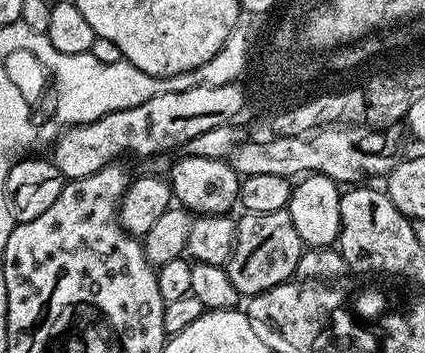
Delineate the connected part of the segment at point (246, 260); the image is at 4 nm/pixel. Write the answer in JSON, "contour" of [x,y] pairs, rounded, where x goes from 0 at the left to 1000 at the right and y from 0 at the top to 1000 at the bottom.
{"contour":[[[671,592],[612,609],[581,603],[569,615],[574,620],[560,623],[553,649],[553,703],[532,759],[548,819],[558,819],[565,839],[588,841],[678,799],[694,779],[699,739],[708,739],[718,703],[708,671],[699,671],[699,649],[689,649],[685,609]]]}

